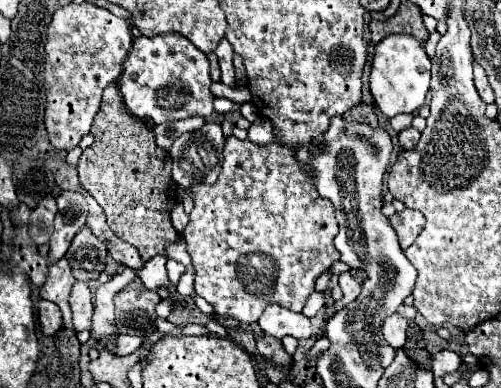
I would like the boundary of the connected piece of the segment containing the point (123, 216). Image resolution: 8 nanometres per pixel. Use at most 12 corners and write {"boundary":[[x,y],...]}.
{"boundary":[[103,91],[77,165],[145,261],[179,239],[171,157]]}

